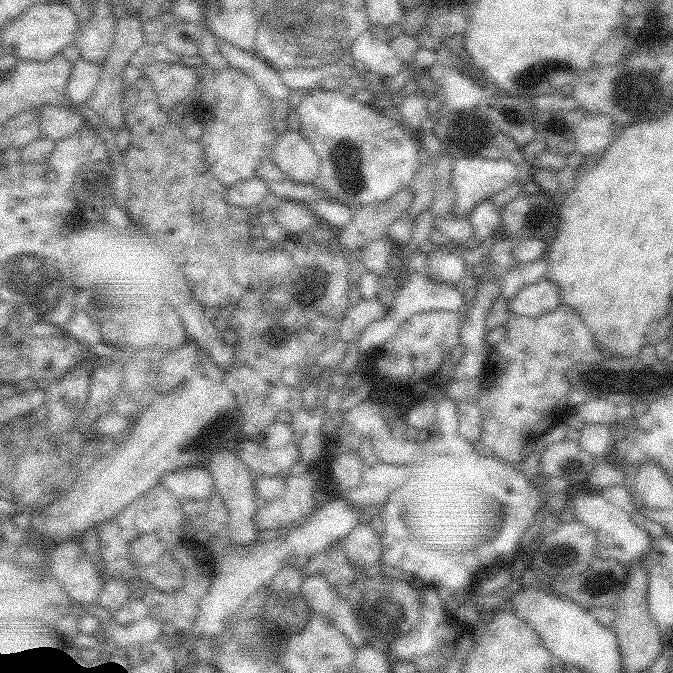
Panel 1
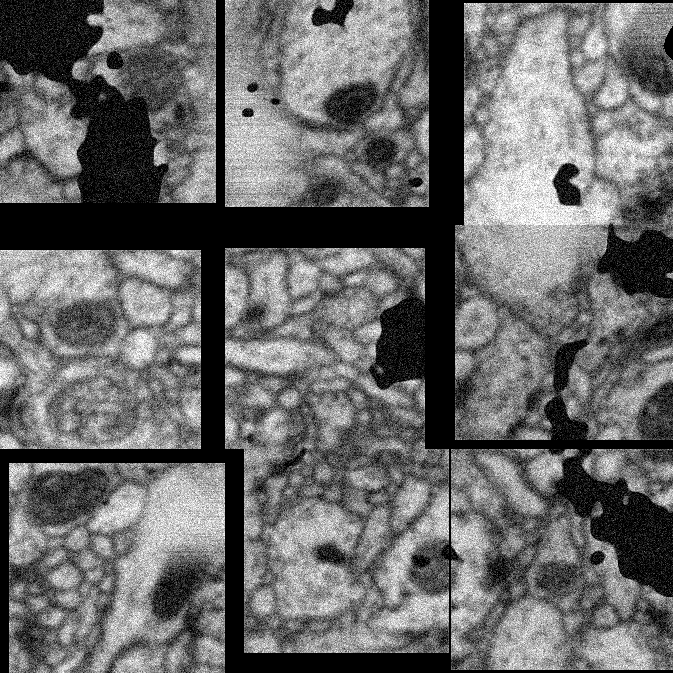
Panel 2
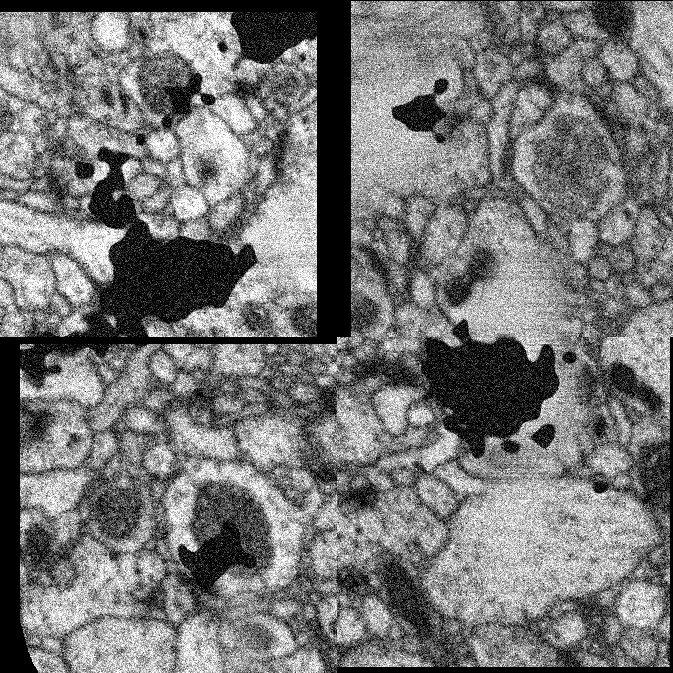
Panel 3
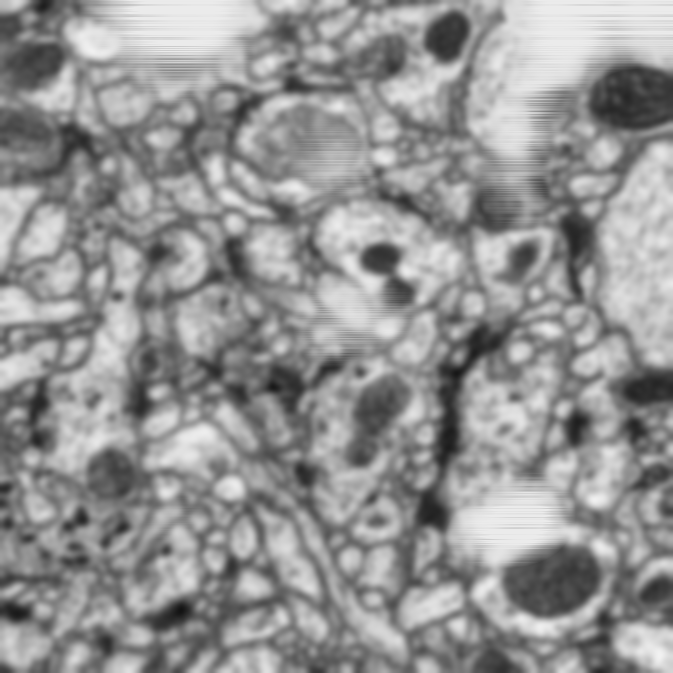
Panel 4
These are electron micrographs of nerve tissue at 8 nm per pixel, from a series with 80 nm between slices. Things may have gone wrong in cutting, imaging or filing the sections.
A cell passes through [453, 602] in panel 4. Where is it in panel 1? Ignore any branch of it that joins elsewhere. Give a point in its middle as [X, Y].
[380, 480]

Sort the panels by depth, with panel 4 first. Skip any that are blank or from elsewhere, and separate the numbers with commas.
4, 3, 1, 2

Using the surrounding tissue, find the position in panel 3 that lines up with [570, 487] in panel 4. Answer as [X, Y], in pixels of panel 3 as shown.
[329, 521]

